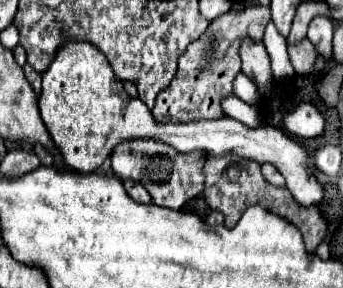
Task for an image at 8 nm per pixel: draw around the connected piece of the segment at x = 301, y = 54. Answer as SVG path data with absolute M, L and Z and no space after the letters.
M303 39L295 45L289 45L289 59L291 59L291 65L297 73L307 75L313 69L317 53L315 53L315 47L307 39Z

